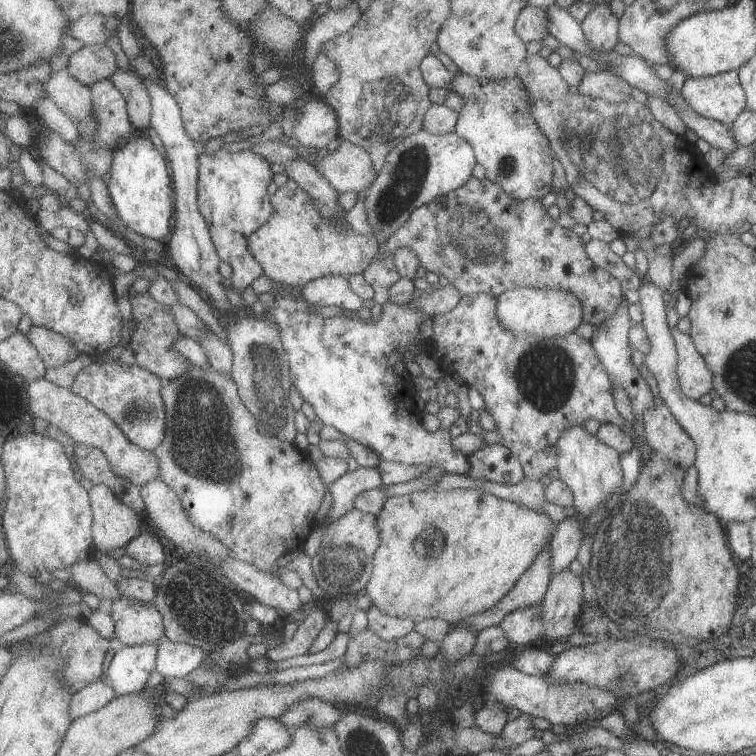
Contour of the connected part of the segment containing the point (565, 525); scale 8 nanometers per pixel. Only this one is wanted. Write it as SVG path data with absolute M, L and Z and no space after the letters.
M566 517L555 524L549 550L553 574L569 568L570 563L580 552L580 544L584 541L584 536L576 517Z

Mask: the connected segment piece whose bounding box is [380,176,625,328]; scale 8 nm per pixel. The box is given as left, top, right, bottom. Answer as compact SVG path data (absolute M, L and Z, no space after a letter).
M470 177L470 180L466 182L464 186L457 188L450 192L450 194L438 197L434 202L421 206L418 210L414 211L413 217L409 220L408 224L404 228L401 228L392 238L386 242L386 248L382 246L382 254L390 251L388 247L394 250L398 250L402 247L413 248L422 259L423 266L426 267L430 272L435 272L437 275L444 274L449 282L452 283L459 291L462 296L469 294L484 293L499 297L503 292L512 290L514 287L534 287L537 289L562 289L574 294L576 298L582 303L583 306L583 322L591 324L594 328L601 325L606 319L609 319L618 306L618 298L625 294L623 286L616 277L607 270L596 266L591 258L586 254L585 243L582 242L580 236L574 233L572 229L564 228L558 224L548 215L547 208L542 205L540 199L529 198L526 200L518 200L514 198L510 193L507 193L497 182L491 181L484 177L483 179L477 179L476 177Z

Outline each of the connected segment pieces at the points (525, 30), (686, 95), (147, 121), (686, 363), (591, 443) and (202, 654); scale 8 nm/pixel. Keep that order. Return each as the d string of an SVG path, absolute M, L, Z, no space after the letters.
M526 5L515 22L515 30L527 42L538 42L543 40L546 35L550 35L548 22L548 12L540 7Z
M737 71L709 77L688 77L681 90L681 97L695 113L729 127L747 110L745 90Z
M119 70L112 78L127 96L132 122L140 132L153 126L154 107L151 92L144 78L134 71Z
M674 326L671 328L671 335L677 350L676 372L682 392L687 397L698 400L712 390L714 373L698 352L690 334L682 333Z
M583 424L567 428L558 439L557 449L559 478L572 489L577 515L586 519L598 508L603 498L613 494L613 490L622 484L620 454L615 448L599 441Z
M165 639L160 645L158 670L165 674L167 680L172 677L188 678L206 662L209 653L202 647L170 639Z

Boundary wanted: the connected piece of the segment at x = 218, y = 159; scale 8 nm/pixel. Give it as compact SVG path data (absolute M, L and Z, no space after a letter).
M252 148L239 153L222 149L201 156L201 209L211 224L221 257L235 268L232 281L240 294L266 273L265 266L251 251L249 238L268 224L277 212L273 196L268 192L274 176L274 163Z

